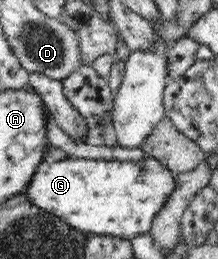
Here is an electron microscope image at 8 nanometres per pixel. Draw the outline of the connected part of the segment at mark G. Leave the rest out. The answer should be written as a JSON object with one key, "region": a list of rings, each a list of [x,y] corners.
{"region":[[[149,154],[136,163],[76,157],[58,161],[46,158],[28,185],[28,196],[43,209],[64,219],[75,230],[89,235],[97,233],[132,240],[133,237],[150,231],[153,220],[175,193],[177,186],[178,172]]]}

